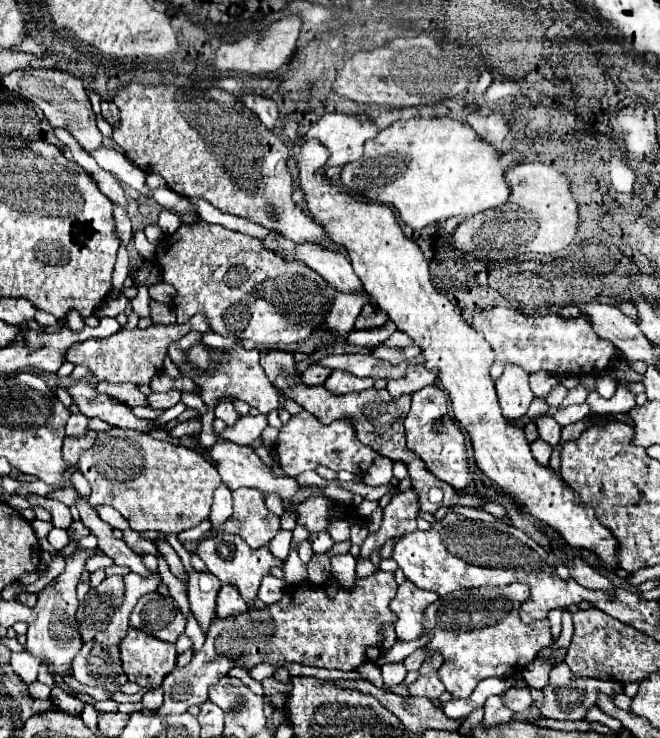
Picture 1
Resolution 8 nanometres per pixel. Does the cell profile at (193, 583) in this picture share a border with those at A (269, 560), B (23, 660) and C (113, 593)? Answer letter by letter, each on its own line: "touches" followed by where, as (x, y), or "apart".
A: touches (215, 576)
B: apart
C: apart

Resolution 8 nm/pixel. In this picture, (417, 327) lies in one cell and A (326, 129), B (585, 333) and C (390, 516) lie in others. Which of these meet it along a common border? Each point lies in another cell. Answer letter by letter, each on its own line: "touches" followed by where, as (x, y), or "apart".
A: touches (323, 147)
B: touches (490, 346)
C: apart

